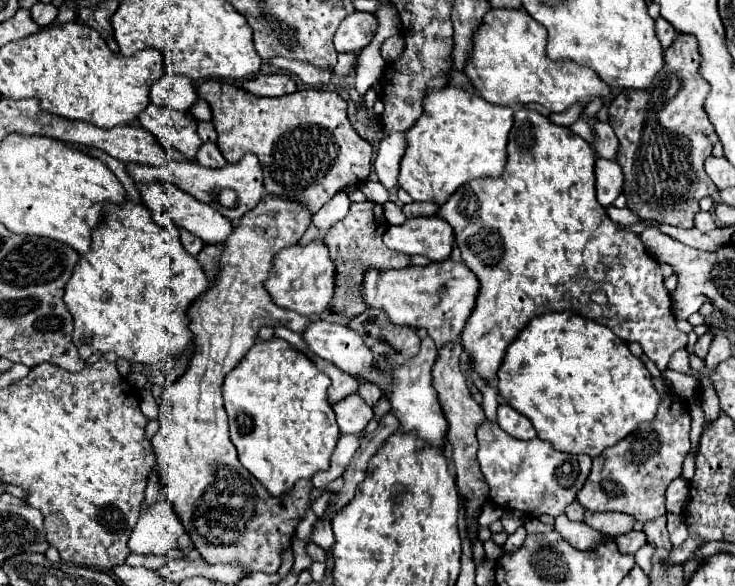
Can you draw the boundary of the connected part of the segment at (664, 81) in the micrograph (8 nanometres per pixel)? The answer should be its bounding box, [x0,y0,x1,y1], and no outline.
[609,35,719,227]

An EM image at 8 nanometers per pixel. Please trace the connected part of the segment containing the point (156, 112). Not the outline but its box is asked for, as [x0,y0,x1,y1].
[139,105,201,159]

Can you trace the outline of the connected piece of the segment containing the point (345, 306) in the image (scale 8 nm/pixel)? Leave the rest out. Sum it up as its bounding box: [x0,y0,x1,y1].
[325,201,409,319]

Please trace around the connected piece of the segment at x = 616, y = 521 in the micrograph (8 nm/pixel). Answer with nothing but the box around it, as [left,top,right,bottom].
[585,513,635,535]

